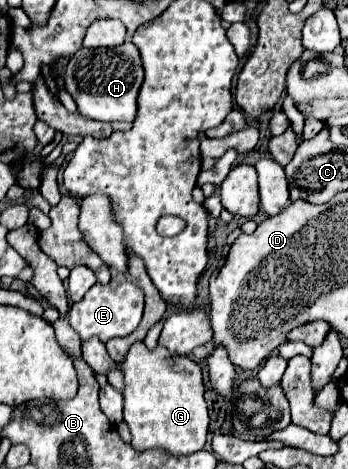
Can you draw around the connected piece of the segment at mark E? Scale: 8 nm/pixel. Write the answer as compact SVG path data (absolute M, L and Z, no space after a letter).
M115 274L107 286L95 284L81 302L75 302L67 314L71 328L85 342L91 336L97 336L101 342L107 342L115 336L129 336L141 322L143 316L143 294L127 274Z

